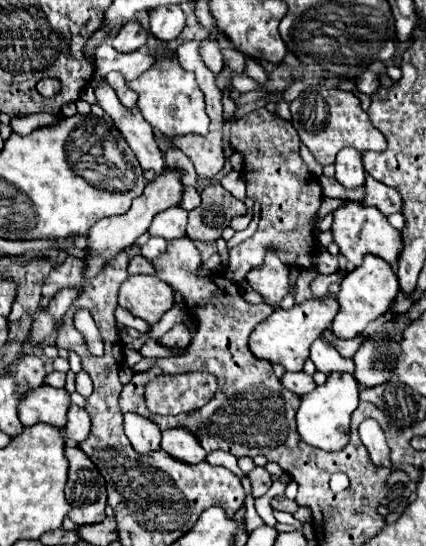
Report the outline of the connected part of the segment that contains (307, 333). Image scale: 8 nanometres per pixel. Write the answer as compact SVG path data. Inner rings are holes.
M313 298L305 304L295 304L291 310L275 310L267 320L257 324L257 328L249 336L249 348L253 356L259 356L259 360L267 360L271 364L281 364L287 372L301 372L303 362L309 358L311 344L321 338L321 334L329 328L333 322L333 316L337 314L339 304L337 298Z

